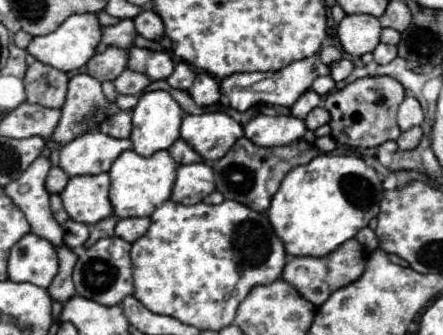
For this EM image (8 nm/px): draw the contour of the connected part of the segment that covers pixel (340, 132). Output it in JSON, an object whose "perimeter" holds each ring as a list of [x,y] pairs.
{"perimeter":[[[366,76],[338,92],[332,92],[324,100],[324,108],[330,112],[330,128],[332,138],[340,144],[348,144],[352,148],[370,148],[380,146],[386,140],[396,140],[402,130],[396,124],[396,110],[402,104],[406,90],[402,84],[390,76]]]}

